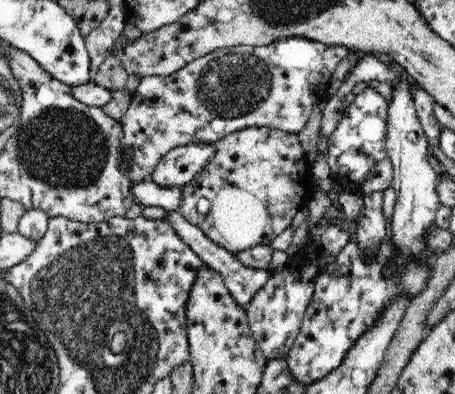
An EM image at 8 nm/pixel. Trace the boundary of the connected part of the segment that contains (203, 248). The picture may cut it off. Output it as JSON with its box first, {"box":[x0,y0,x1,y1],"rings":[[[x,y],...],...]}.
{"box":[164,210,272,307],"rings":[[[178,210],[168,211],[168,215],[164,217],[164,220],[168,220],[172,224],[172,228],[176,230],[178,236],[190,246],[190,249],[200,257],[206,266],[215,269],[223,277],[225,285],[236,300],[236,303],[247,307],[256,293],[262,290],[266,283],[269,283],[272,274],[269,270],[254,269],[250,266],[242,265],[242,262],[238,261],[234,254],[230,253],[226,248],[218,246],[218,244],[206,237],[206,234],[197,225],[190,223]]]}

